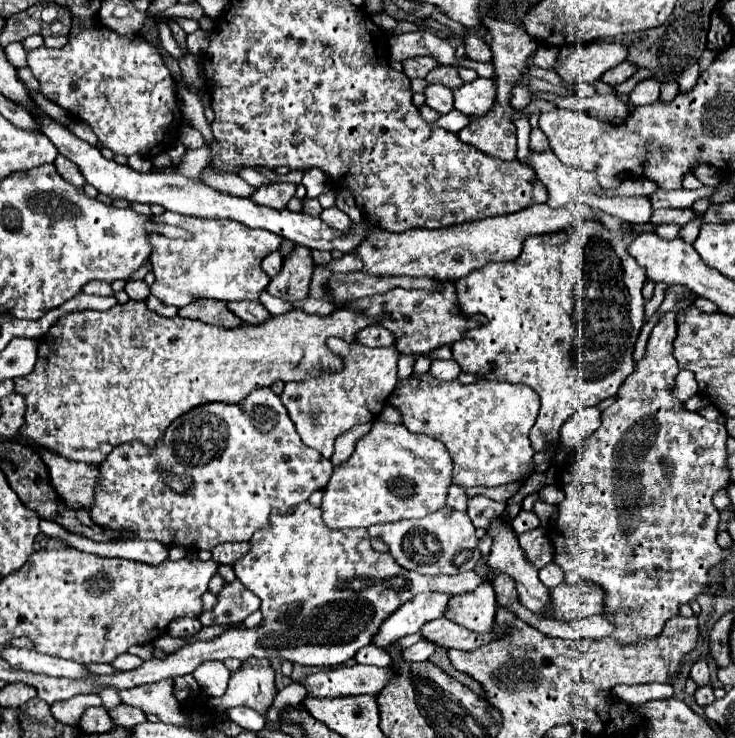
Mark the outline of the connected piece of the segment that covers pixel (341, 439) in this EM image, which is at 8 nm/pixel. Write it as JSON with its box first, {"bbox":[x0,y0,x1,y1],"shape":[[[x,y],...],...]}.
{"bbox":[330,422,372,464],"shape":[[[372,422],[358,424],[358,426],[352,426],[350,430],[342,432],[342,434],[336,438],[336,448],[334,448],[334,454],[332,454],[330,462],[332,462],[332,464],[340,464],[342,460],[348,460],[348,456],[354,452],[356,440],[360,440],[368,430],[372,430],[370,424],[372,424]]]}

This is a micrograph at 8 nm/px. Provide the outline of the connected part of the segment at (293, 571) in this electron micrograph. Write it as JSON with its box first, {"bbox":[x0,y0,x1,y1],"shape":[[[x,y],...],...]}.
{"bbox":[98,504,482,688],"shape":[[[300,504],[298,510],[282,516],[270,516],[270,524],[254,532],[252,548],[246,556],[234,562],[234,572],[238,580],[250,588],[258,598],[268,598],[268,618],[262,620],[256,628],[230,628],[208,642],[194,642],[178,652],[168,654],[164,660],[148,660],[140,668],[130,672],[120,672],[116,676],[98,676],[98,680],[118,684],[118,688],[132,688],[140,684],[152,684],[164,678],[174,678],[182,674],[194,672],[202,662],[226,658],[244,660],[246,656],[256,658],[280,658],[290,660],[302,666],[338,666],[352,658],[362,646],[368,646],[372,638],[378,634],[382,622],[392,616],[406,600],[416,596],[418,592],[454,592],[464,594],[482,584],[482,578],[476,572],[464,572],[456,576],[422,576],[418,572],[410,572],[396,564],[390,554],[382,554],[372,550],[370,536],[366,528],[354,530],[330,530],[322,524],[318,508],[310,504]]]}

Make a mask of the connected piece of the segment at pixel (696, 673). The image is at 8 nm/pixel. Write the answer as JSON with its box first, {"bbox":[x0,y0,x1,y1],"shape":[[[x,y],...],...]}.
{"bbox":[690,658,708,686],"shape":[[[706,658],[696,660],[696,664],[690,668],[690,676],[696,680],[698,686],[708,682],[708,664],[706,664]]]}

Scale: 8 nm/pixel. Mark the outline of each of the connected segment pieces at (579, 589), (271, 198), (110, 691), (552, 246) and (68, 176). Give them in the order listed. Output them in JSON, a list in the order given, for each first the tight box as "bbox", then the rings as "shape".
[{"bbox":[552,582,604,620],"shape":[[[594,582],[560,584],[552,588],[552,618],[580,620],[604,612],[604,590]]]},{"bbox":[248,182,296,210],"shape":[[[272,182],[272,184],[264,184],[264,186],[258,186],[252,196],[248,196],[254,204],[262,204],[262,206],[270,206],[270,208],[276,208],[276,210],[284,210],[286,204],[292,200],[296,192],[296,184],[278,184],[278,182]]]},{"bbox":[98,686,122,710],"shape":[[[102,686],[100,692],[98,692],[98,696],[102,698],[102,706],[104,706],[106,710],[112,710],[112,708],[116,708],[116,706],[122,704],[122,700],[120,700],[120,690],[114,688],[114,686]]]},{"bbox":[452,222,646,452],"shape":[[[594,222],[590,224],[576,224],[574,228],[556,232],[556,234],[540,234],[540,236],[530,236],[524,242],[522,254],[510,262],[488,262],[482,268],[472,270],[470,274],[462,276],[456,280],[456,294],[460,300],[460,309],[467,316],[474,314],[484,314],[490,316],[490,322],[486,326],[478,326],[470,332],[466,332],[466,340],[458,340],[458,344],[454,344],[452,348],[452,358],[456,358],[456,362],[460,364],[462,372],[466,374],[474,374],[478,380],[496,380],[496,382],[518,382],[518,384],[526,384],[530,388],[534,388],[540,396],[540,412],[536,418],[536,424],[530,430],[530,442],[534,452],[544,452],[546,448],[554,448],[558,444],[560,438],[560,428],[562,424],[576,412],[588,408],[588,406],[596,406],[606,398],[616,396],[622,380],[632,374],[634,370],[634,344],[638,340],[638,334],[642,330],[644,324],[644,296],[642,296],[642,286],[646,282],[646,270],[626,252],[626,240],[618,240],[618,236],[610,236],[604,228],[598,228]]]},{"bbox":[54,154,86,188],"shape":[[[58,154],[56,160],[54,160],[54,166],[56,166],[58,174],[60,174],[68,184],[74,184],[74,186],[78,186],[78,188],[84,188],[86,180],[84,180],[80,168],[78,168],[74,162],[70,162],[70,160],[66,160],[62,154]]]}]

